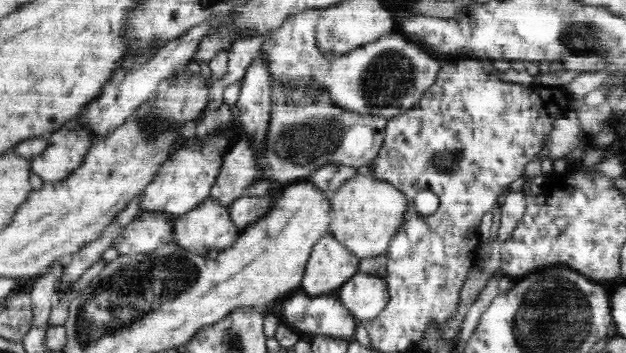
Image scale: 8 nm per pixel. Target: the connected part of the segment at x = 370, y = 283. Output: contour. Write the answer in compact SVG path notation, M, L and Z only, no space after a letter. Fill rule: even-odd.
M356 272L335 295L355 320L366 323L376 319L386 308L389 288L385 278Z

